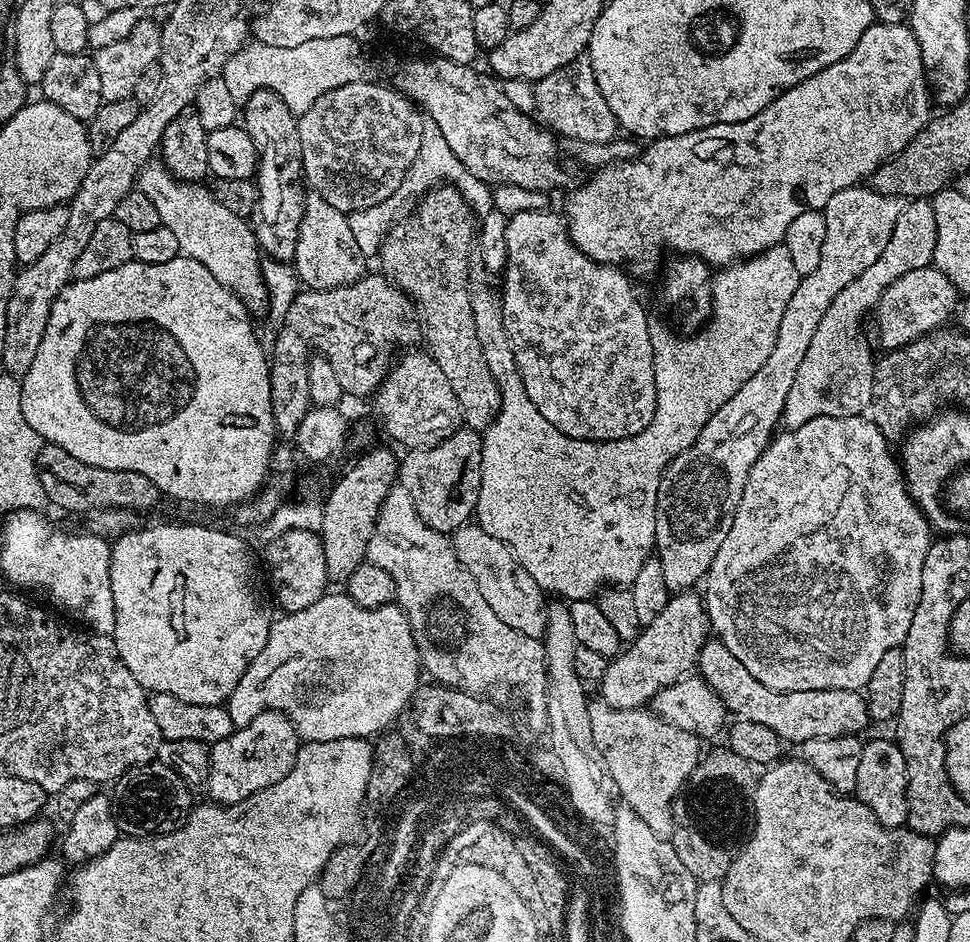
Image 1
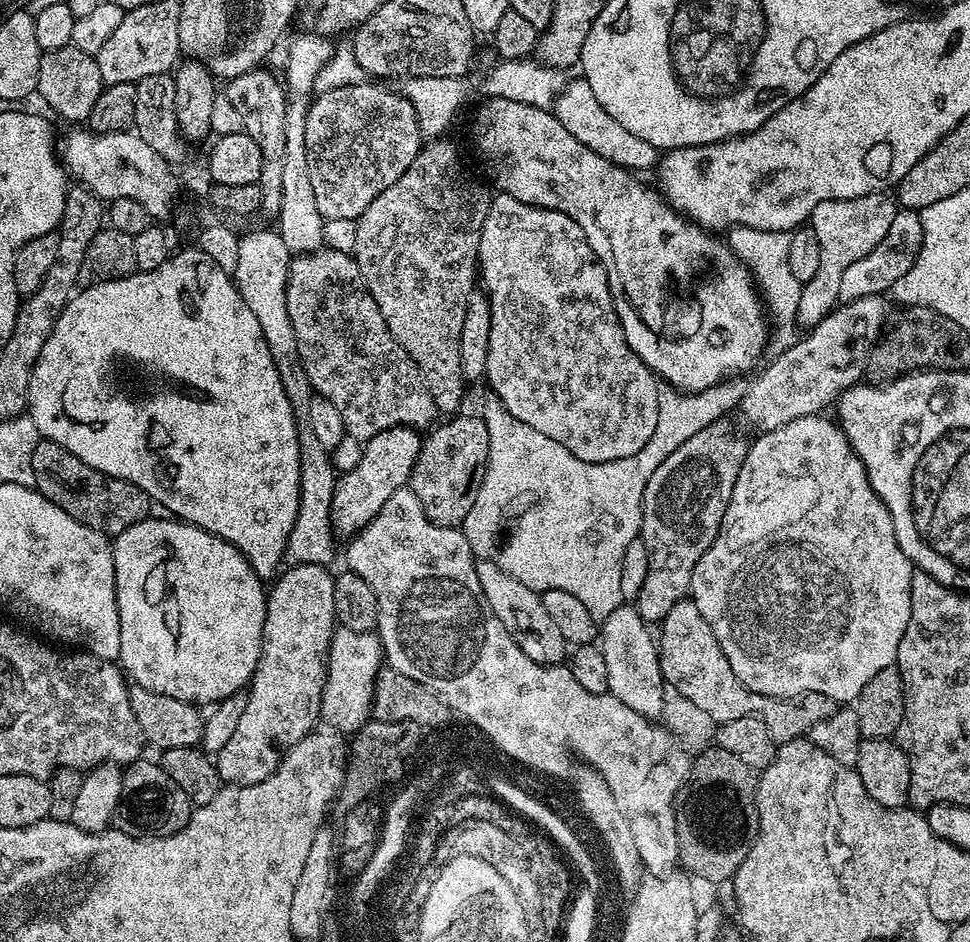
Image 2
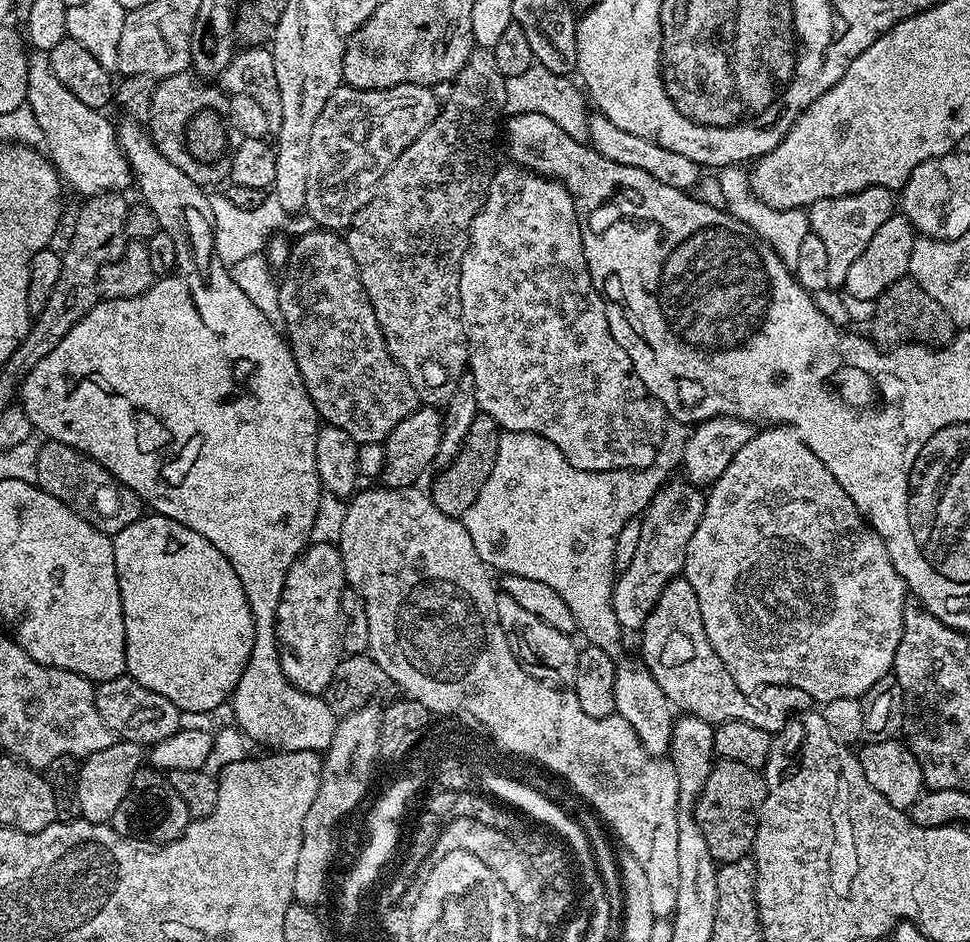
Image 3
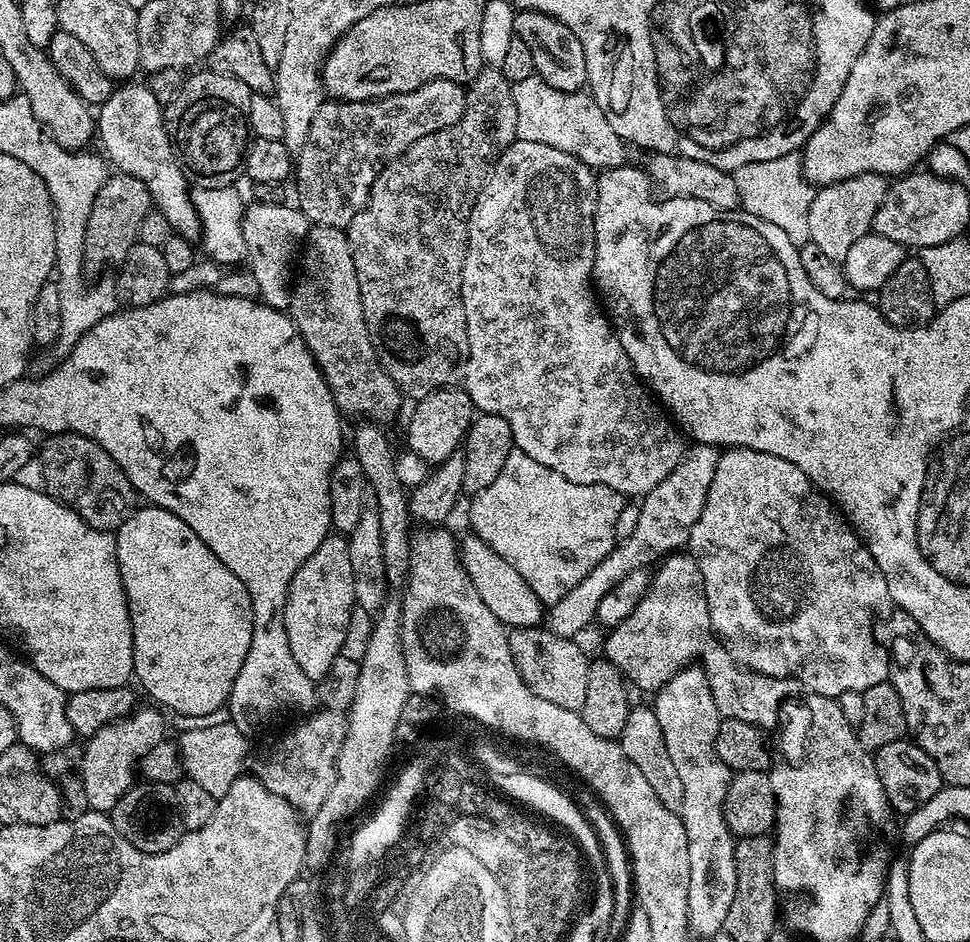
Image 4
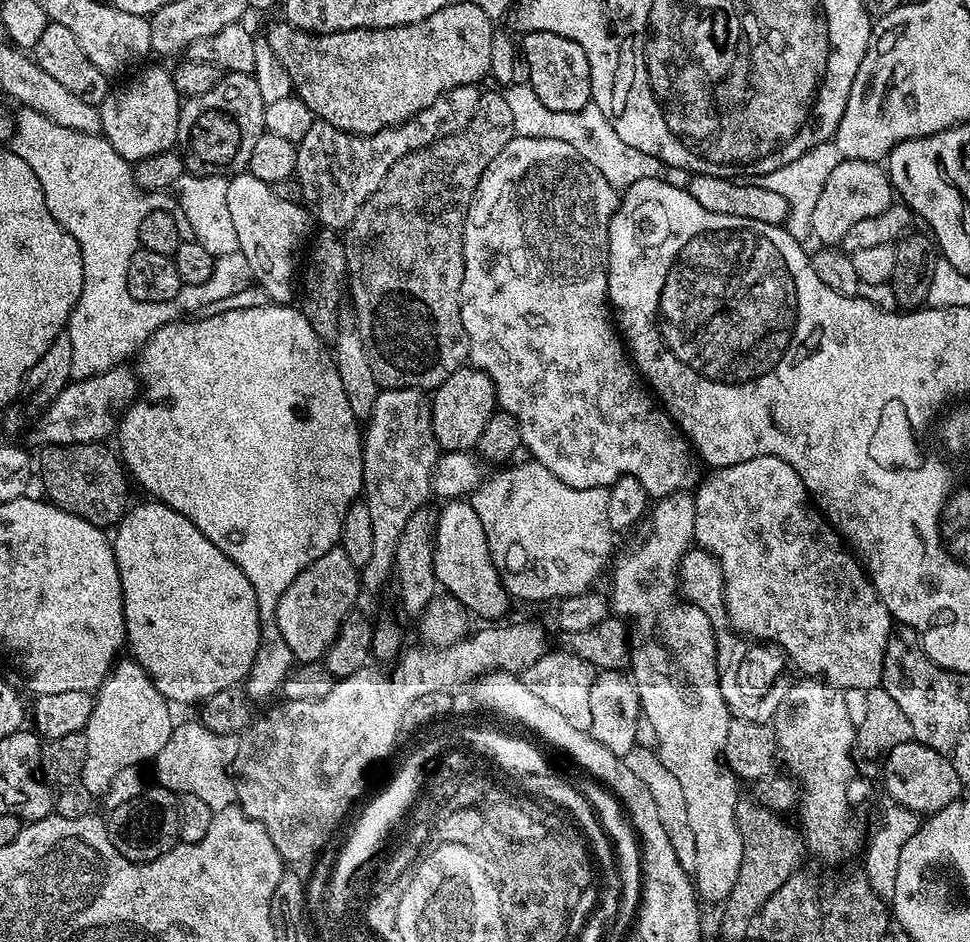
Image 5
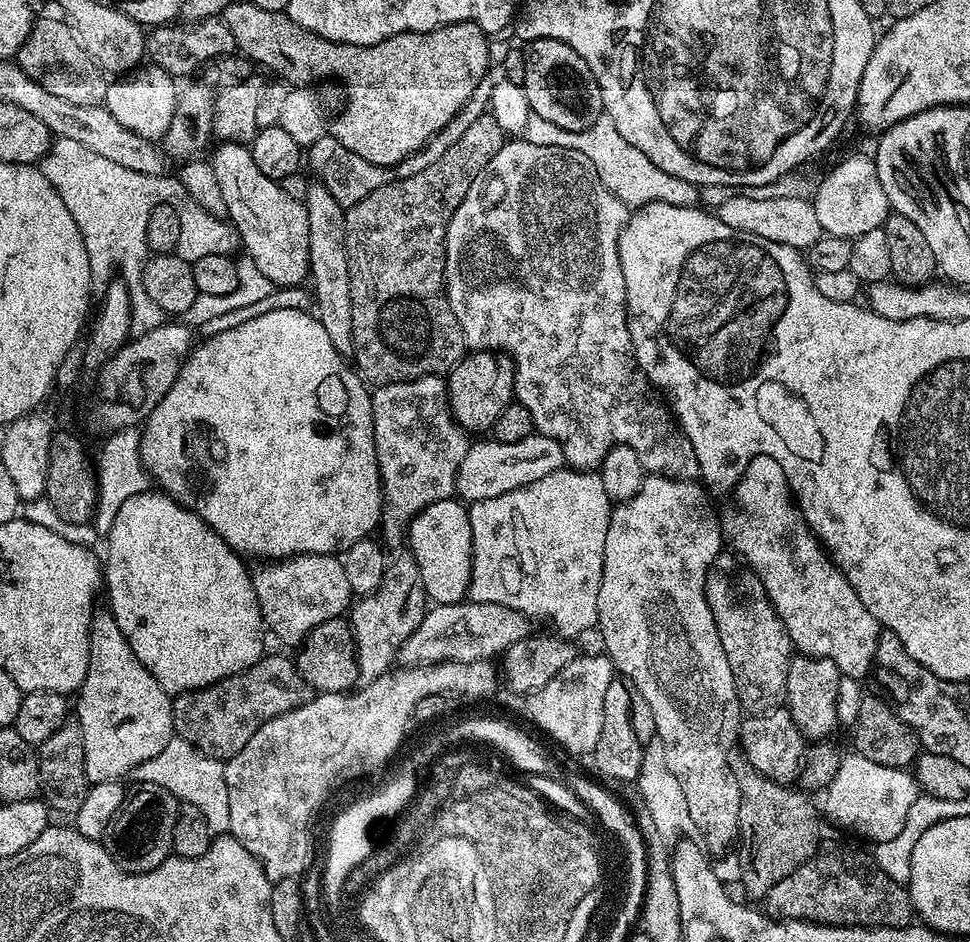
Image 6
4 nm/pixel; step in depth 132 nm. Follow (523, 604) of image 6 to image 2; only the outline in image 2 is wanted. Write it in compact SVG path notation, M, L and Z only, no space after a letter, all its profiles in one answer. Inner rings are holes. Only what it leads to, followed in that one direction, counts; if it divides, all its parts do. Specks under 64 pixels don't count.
M725 378L719 384L710 386L701 392L682 392L670 384L661 383L658 387L658 426L654 430L654 438L650 438L650 442L646 442L646 446L642 446L642 450L638 450L638 454L630 454L630 458L618 458L614 462L582 462L582 458L574 458L574 454L570 454L570 450L566 450L566 446L562 446L562 442L554 442L554 438L546 438L546 434L538 434L538 430L534 430L534 426L526 426L526 422L518 422L518 418L514 418L514 414L505 410L499 400L489 399L489 404L482 409L486 431L490 434L488 465L486 466L486 474L482 478L482 486L478 486L478 498L474 498L474 506L470 506L470 514L466 514L462 525L466 542L470 542L472 555L477 560L494 562L494 566L506 570L506 574L518 578L518 582L522 582L522 586L530 586L530 590L535 592L543 594L546 590L566 590L566 594L574 594L574 598L578 598L578 602L582 602L582 606L586 606L586 610L590 610L590 614L597 622L603 622L606 618L610 618L610 614L614 614L614 610L618 610L620 605L625 603L622 598L622 558L626 555L626 549L630 546L630 542L637 540L640 535L642 502L646 494L646 482L650 482L650 474L654 474L654 470L658 470L658 466L662 466L662 462L666 462L666 458L670 454L674 454L674 450L678 450L678 446L682 446L682 442L694 438L694 434L698 434L698 430L723 421L727 417L724 416L727 412L735 413L739 409L740 403L744 401L744 393L747 392L748 386L747 379Z

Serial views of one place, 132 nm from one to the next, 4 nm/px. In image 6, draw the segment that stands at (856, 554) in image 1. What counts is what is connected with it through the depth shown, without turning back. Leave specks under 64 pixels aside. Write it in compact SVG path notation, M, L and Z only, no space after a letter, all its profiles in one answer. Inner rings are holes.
M755 456L740 475L734 498L737 508L722 520L727 543L733 544L731 547L735 555L743 558L762 582L770 602L776 607L777 618L786 626L793 649L805 656L828 656L840 667L843 675L867 677L876 659L876 643L882 631L880 623L872 617L870 610L866 610L854 586L850 586L832 557L825 552L824 545L804 521L804 515L792 499L782 466L778 466L778 462L769 456Z

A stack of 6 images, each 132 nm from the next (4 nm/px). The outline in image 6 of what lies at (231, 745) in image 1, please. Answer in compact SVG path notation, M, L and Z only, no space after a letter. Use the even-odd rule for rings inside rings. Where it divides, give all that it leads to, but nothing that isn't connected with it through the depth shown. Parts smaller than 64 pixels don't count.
M302 554L301 556L289 556L286 560L264 562L260 569L252 572L252 585L258 598L260 613L264 619L267 631L272 632L284 644L299 646L304 643L307 636L312 633L322 622L343 617L349 611L354 597L350 590L350 581L346 579L344 561L339 555L333 554Z

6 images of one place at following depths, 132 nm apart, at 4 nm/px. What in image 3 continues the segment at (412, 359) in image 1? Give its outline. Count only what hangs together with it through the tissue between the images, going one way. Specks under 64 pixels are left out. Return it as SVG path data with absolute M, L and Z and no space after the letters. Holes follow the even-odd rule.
M317 230L296 236L288 265L282 269L278 283L282 331L294 354L294 362L298 362L298 374L302 374L302 382L306 382L306 394L310 394L321 421L346 430L348 437L358 445L387 440L394 426L398 426L402 418L410 418L410 414L421 407L421 402L410 378L406 378L406 370L388 353L347 239L336 230Z

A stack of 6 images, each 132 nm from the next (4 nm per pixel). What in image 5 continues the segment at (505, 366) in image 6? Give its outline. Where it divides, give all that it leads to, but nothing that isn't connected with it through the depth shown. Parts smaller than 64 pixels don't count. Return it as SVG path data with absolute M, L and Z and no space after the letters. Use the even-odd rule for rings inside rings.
M471 366L454 370L446 382L435 388L430 399L434 438L444 452L471 453L478 438L482 438L482 430L486 430L486 422L490 422L493 412L498 408L494 382L482 370Z

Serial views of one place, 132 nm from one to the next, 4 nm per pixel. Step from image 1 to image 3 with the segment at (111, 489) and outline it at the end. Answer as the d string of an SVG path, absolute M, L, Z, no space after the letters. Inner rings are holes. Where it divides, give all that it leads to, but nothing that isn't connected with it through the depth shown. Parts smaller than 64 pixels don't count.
M45 439L39 445L36 466L35 485L37 488L58 498L58 502L62 502L74 514L78 514L78 518L82 518L109 538L117 536L123 528L130 526L130 522L139 520L142 515L142 501L139 496L134 494L134 490L130 490L122 482L118 482L114 478L114 474L110 474L110 470L106 470L106 466L94 462L94 458L82 454L74 446L66 446L57 440Z

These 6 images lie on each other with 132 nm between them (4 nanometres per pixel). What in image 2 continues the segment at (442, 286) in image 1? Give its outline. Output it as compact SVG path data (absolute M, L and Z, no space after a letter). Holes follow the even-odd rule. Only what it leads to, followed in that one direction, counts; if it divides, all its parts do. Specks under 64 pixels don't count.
M432 138L421 147L410 162L410 170L389 186L366 206L356 221L356 237L351 255L362 270L362 278L382 310L382 318L400 343L410 354L424 379L430 398L434 398L440 414L456 414L461 411L466 381L462 374L462 362L458 358L458 338L462 338L462 318L466 318L466 298L474 291L478 280L480 235L486 222L486 214L492 205L492 196L476 181L476 176L464 165L456 144L449 138Z

